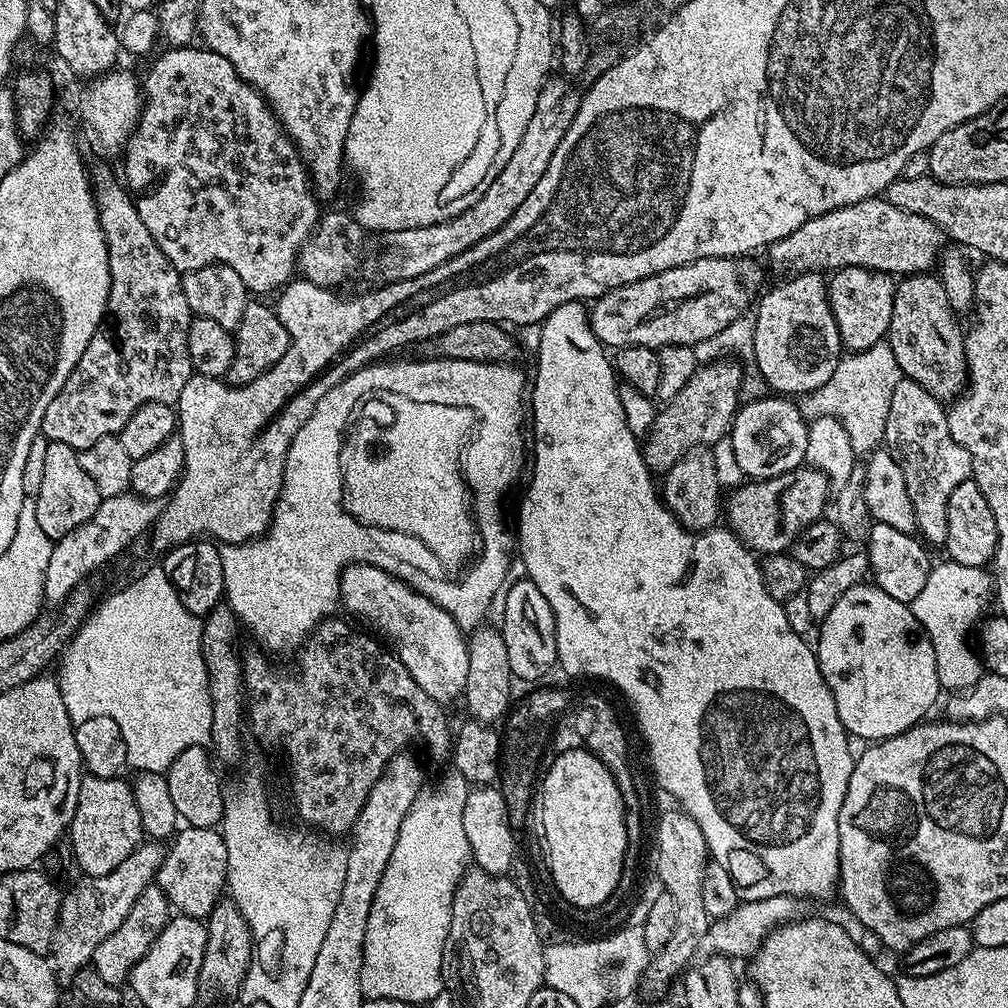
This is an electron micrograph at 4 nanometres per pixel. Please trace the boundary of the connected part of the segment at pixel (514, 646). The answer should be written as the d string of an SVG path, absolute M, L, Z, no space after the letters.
M521 578L517 584L509 583L507 585L506 591L503 593L502 596L502 604L504 600L504 624L501 623L499 625L500 633L502 634L502 638L506 642L506 654L510 657L510 670L512 671L513 677L517 681L520 680L540 680L543 678L544 675L547 674L548 671L551 670L552 664L553 668L554 665L557 663L556 659L556 619L554 618L554 614L550 610L550 602L546 602L546 598L542 598L542 590L538 590L538 586L534 586L534 582L527 578Z

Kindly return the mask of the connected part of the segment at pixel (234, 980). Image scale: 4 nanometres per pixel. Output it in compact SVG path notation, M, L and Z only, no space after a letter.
M231 898L216 901L206 917L206 950L202 958L200 988L208 996L241 995L244 979L252 961L252 931L242 910Z

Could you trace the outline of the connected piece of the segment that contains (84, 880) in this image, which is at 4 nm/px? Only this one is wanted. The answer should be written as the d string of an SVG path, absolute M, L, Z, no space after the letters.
M145 841L110 874L81 877L70 892L68 890L63 895L50 951L53 971L59 981L70 982L80 968L91 963L93 952L99 943L122 926L126 915L138 900L138 895L155 881L157 870L164 861L165 851L163 843Z

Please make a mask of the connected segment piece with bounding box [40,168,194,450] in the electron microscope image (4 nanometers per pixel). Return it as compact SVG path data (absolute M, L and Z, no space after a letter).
M100 168L91 173L94 185L96 209L100 214L100 225L104 237L108 240L108 261L110 262L110 294L108 295L108 311L99 330L90 338L82 358L74 366L70 378L62 386L62 390L46 406L46 418L42 418L40 435L48 441L66 442L66 446L74 449L94 446L98 438L115 436L130 422L130 418L144 404L160 402L175 405L182 394L182 386L194 375L188 349L188 331L193 320L192 311L186 302L186 294L182 294L182 273L162 254L158 242L146 230L142 217L136 209L136 202L131 192L119 179L112 177L108 168Z

